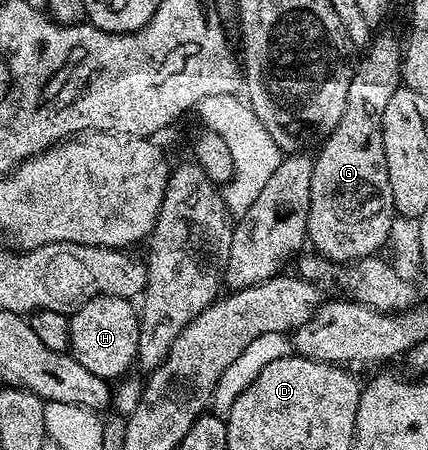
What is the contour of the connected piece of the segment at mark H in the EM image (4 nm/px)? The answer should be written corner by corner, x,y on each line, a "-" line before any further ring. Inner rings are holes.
100,296
88,300
70,319
70,348
83,368
96,376
107,380
115,380
131,365
135,365
138,357
138,319
139,311
129,298
116,296

